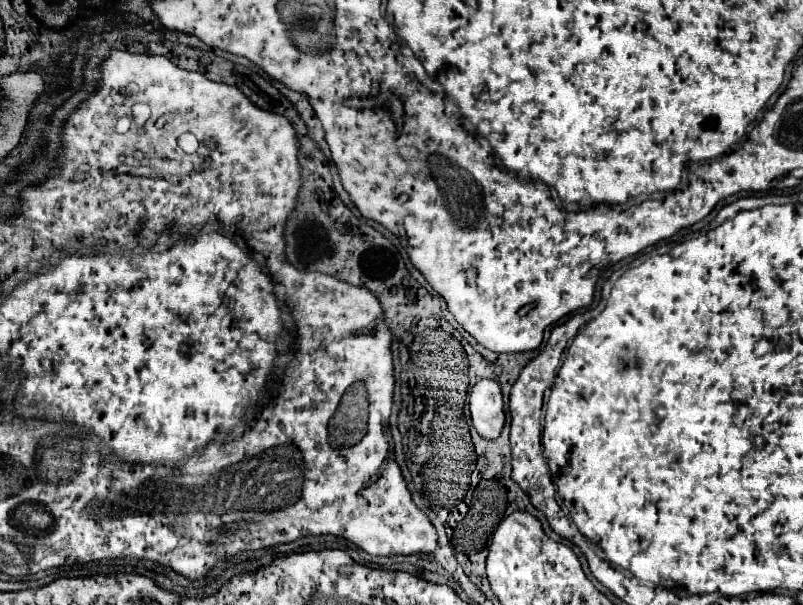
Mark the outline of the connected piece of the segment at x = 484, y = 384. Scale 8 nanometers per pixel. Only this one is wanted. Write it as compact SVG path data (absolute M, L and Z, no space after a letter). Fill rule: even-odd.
M486 378L472 388L470 416L472 416L472 426L482 438L494 440L500 436L506 418L504 418L502 390L498 382Z

